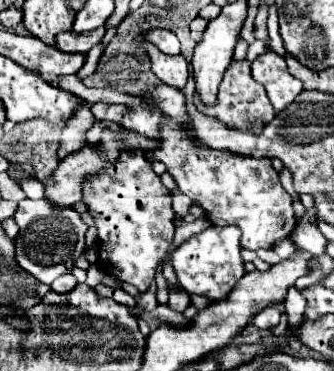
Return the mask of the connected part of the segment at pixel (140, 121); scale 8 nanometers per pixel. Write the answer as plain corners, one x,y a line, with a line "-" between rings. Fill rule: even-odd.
150,86
144,94
148,104
154,104
154,110
140,104
128,106
128,114
120,122
126,128
132,128
150,138
162,138
158,150
146,152
148,160
160,160
166,164
166,170
174,176
178,188
206,212
206,218
216,226
238,226
242,232
242,246
248,250
272,248
276,240
288,238
296,228
296,214
292,210
292,196
282,188
278,172
272,168
268,158
254,158
232,154
230,150
212,150
200,146
192,136
182,130
186,122
186,102
180,90
172,86
-
162,116
170,116
168,122
162,122

